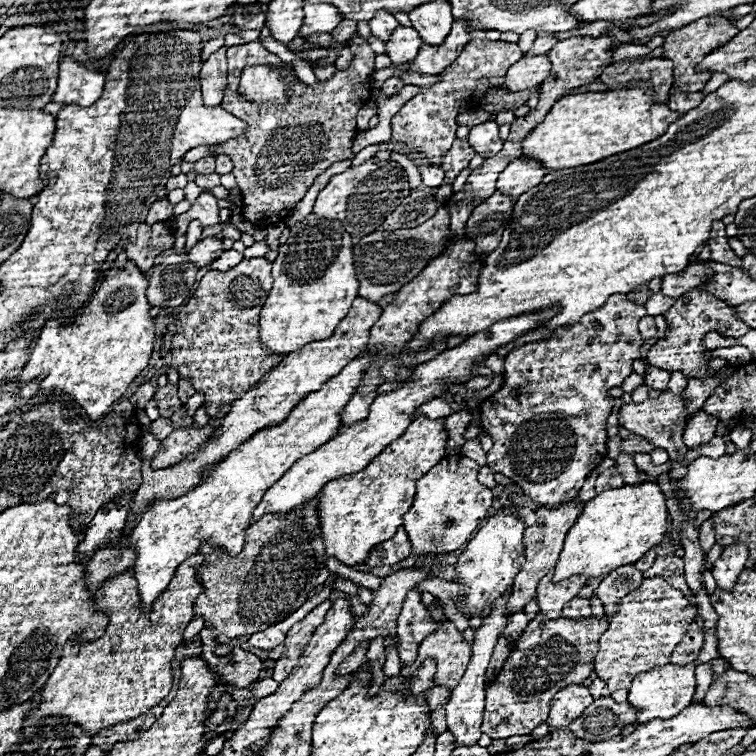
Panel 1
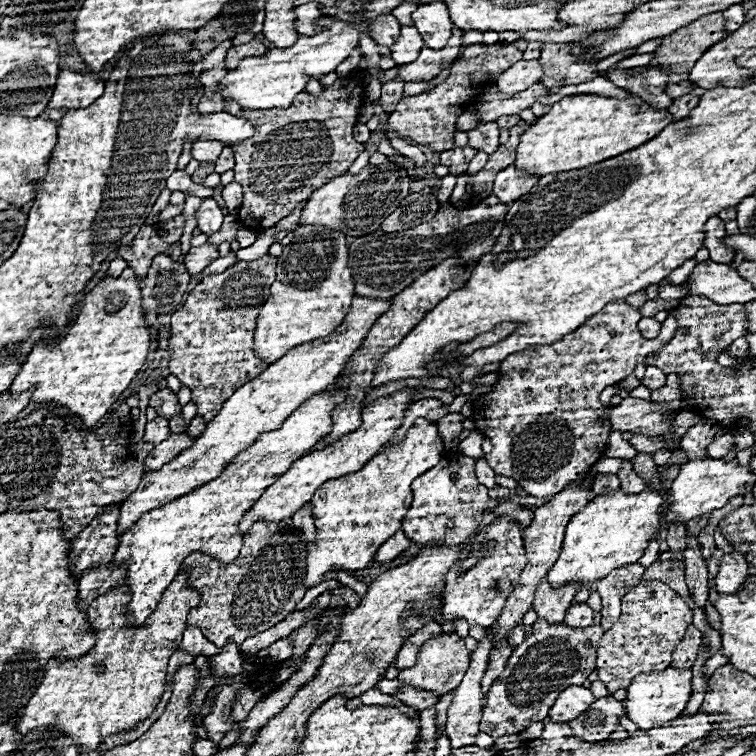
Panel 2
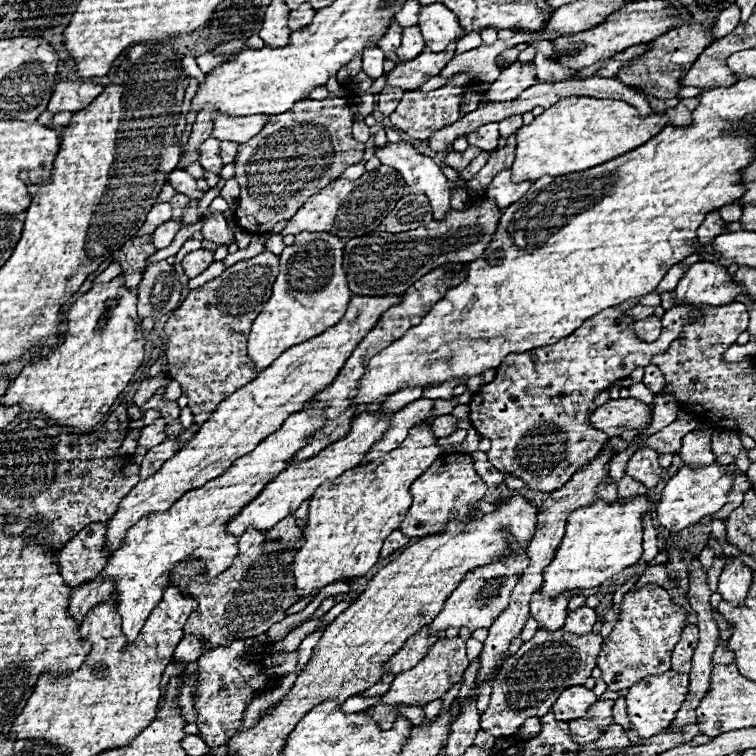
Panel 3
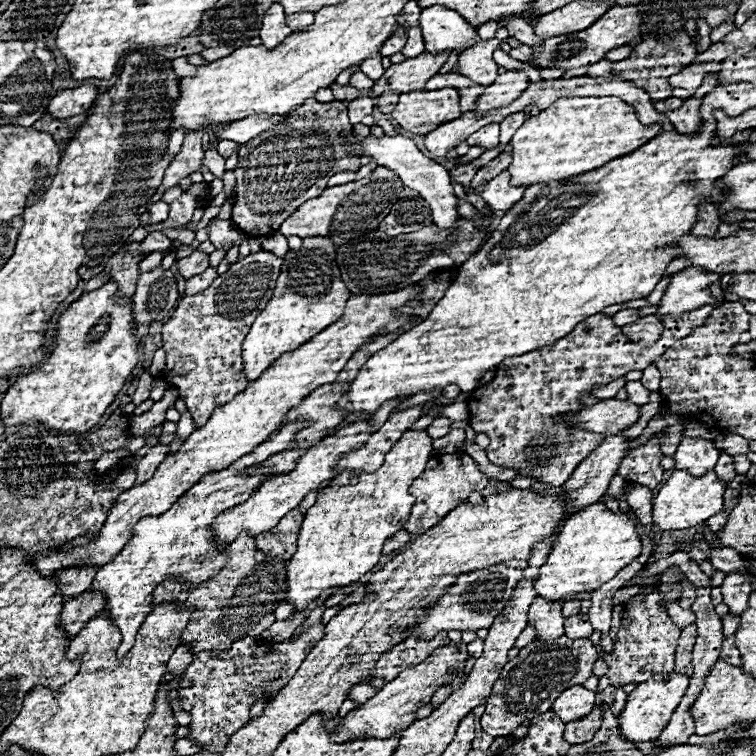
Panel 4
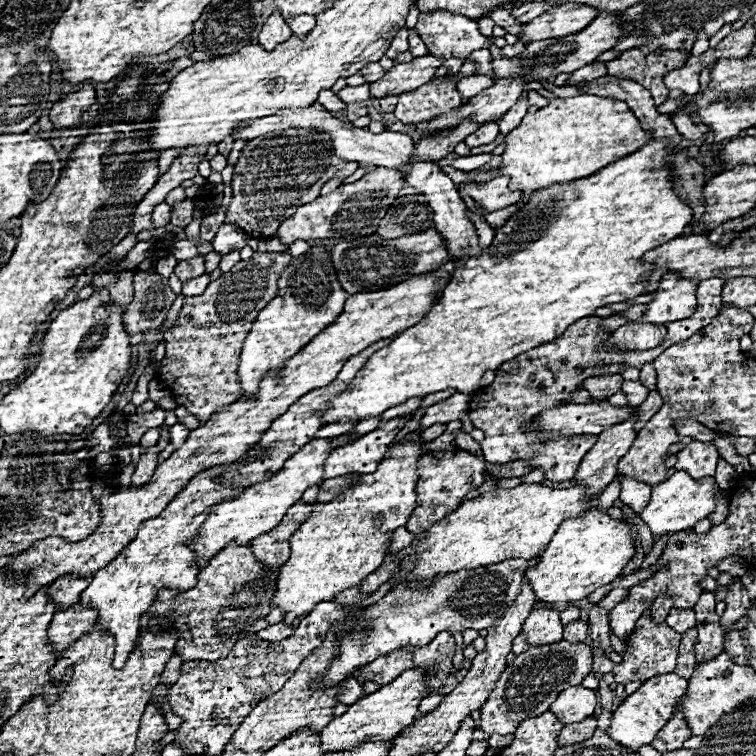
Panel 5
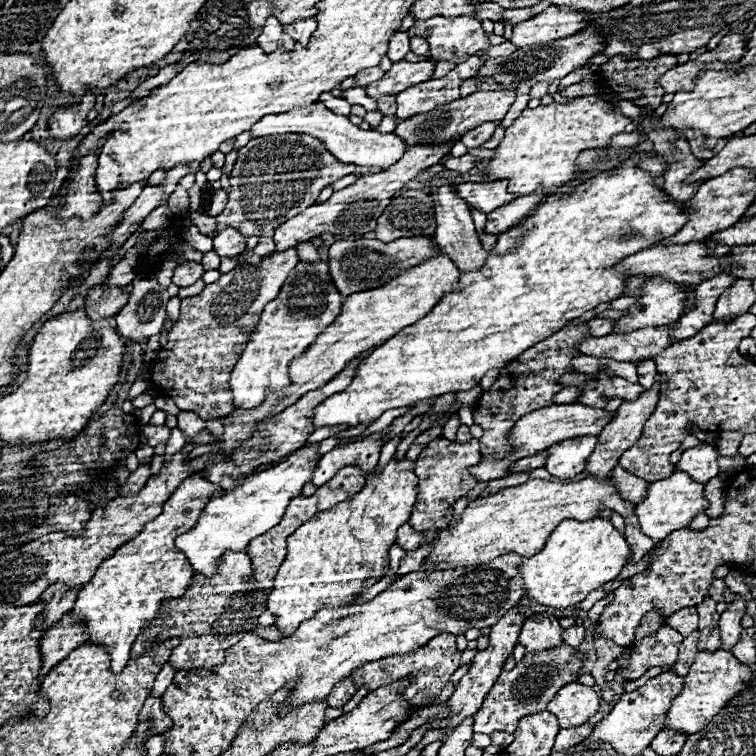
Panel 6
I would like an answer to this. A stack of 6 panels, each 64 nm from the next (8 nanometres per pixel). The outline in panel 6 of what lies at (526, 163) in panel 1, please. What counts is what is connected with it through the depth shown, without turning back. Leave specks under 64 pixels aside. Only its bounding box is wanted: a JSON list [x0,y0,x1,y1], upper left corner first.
[456,180,518,212]

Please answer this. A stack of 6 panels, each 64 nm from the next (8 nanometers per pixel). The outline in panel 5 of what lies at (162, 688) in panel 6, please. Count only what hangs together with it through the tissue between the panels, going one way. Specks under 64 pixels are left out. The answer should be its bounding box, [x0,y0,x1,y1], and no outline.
[162,654,182,684]

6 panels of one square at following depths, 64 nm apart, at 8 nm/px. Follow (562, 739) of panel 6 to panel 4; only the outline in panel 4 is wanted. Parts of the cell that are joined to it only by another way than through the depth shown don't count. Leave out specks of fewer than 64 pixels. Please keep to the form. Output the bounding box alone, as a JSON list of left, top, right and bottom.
[564,706,602,744]

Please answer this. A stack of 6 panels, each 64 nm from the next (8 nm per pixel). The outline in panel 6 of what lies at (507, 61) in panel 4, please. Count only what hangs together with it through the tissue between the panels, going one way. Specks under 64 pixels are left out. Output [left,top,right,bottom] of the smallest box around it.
[407,16,490,64]

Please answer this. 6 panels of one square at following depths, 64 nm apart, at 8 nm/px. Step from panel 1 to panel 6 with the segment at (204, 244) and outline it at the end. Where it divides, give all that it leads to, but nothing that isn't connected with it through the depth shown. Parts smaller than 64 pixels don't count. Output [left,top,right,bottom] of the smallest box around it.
[172,262,204,288]

